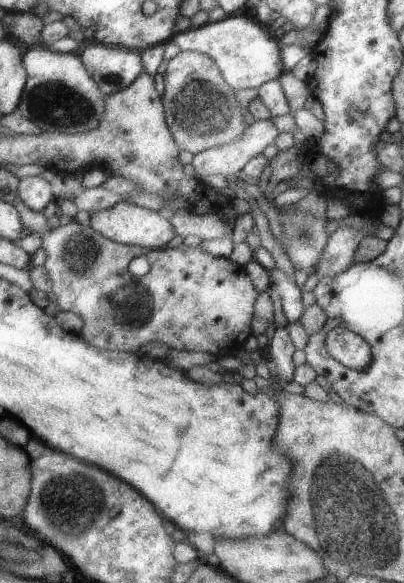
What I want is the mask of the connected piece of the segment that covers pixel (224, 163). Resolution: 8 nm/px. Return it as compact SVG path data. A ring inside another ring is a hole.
M273 120L255 121L247 126L241 138L230 144L197 153L190 164L195 174L201 177L237 174L253 158L261 156L269 144L275 143L280 133Z

